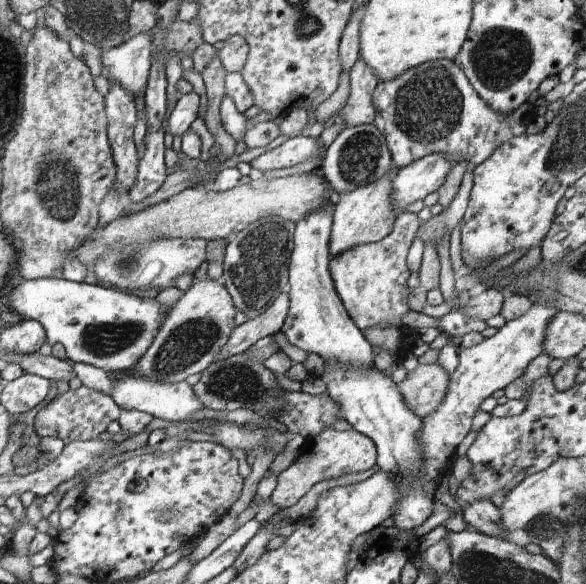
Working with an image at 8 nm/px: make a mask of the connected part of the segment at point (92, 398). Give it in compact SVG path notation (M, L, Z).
M81 386L77 390L68 390L63 395L57 395L47 406L42 408L35 420L35 431L38 436L42 437L59 437L65 443L70 443L74 440L93 440L100 433L106 431L109 423L118 420L122 415L122 409L115 401L115 398L106 394L97 392L93 389L88 389L86 386Z

